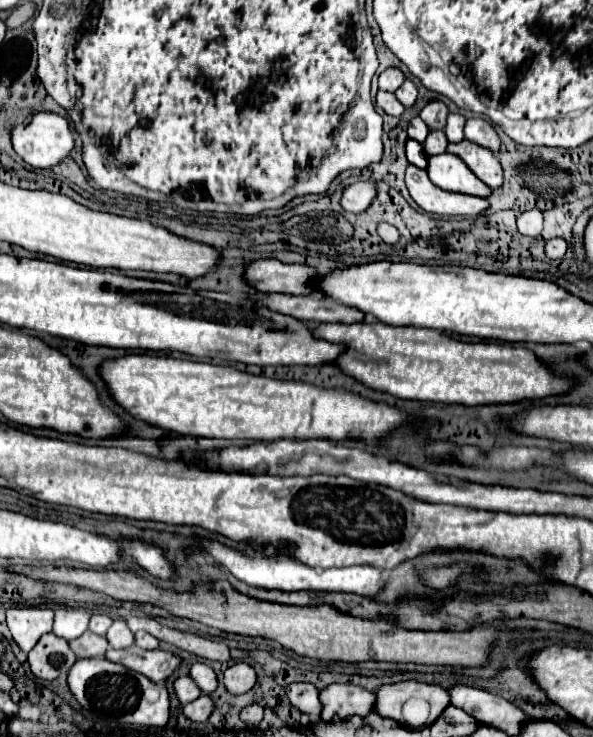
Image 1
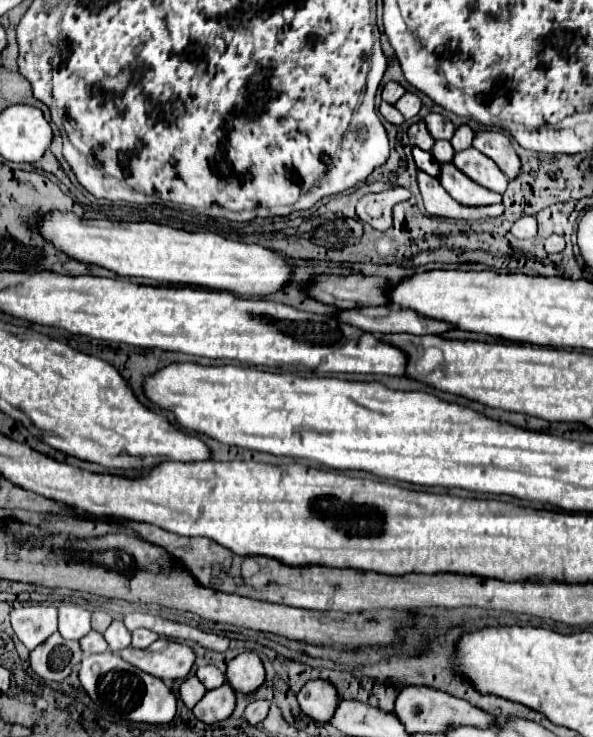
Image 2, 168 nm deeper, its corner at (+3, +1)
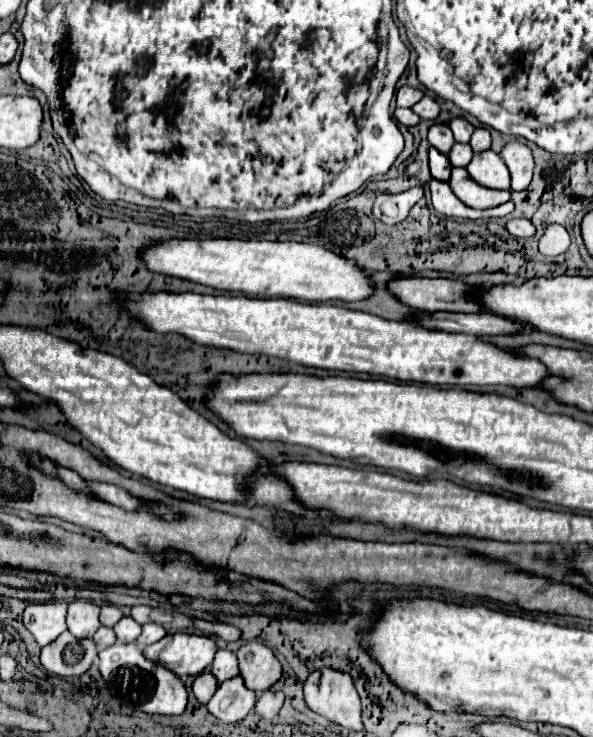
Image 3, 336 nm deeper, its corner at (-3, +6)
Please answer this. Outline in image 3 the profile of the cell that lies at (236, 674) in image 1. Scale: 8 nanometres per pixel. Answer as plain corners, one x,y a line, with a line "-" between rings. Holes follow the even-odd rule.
247,642
237,650
237,658
245,686
257,694
273,688
273,684
283,674
277,656
265,644

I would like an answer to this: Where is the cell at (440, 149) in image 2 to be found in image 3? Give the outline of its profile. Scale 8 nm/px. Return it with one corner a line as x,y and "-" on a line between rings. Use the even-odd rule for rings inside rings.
455,144
449,152
449,160
453,166
459,166
459,168
467,168
467,164
471,162
473,158
473,150
469,144

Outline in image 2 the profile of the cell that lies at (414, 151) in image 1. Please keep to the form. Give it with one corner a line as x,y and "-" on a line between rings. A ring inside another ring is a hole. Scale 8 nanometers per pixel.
413,147
413,159
415,159
415,165
421,171
425,171
427,175
437,177
437,173
439,173
439,161
435,161
435,157
429,151
421,151
419,147

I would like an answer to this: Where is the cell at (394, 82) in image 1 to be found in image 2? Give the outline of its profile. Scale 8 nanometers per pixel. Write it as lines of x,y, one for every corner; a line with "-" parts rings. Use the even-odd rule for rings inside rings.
389,81
389,83
383,85
381,97
383,97
383,101
387,101
387,103
395,103
403,93
405,93
405,87
401,87
397,81

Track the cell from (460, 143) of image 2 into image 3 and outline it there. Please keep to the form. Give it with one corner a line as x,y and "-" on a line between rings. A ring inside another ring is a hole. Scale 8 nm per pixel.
477,128
477,130
473,132
469,144
471,144
471,148
473,148
475,154
477,154
477,152
485,152
485,150
489,150
489,148
491,148
491,134
489,134
489,130
485,130
485,128

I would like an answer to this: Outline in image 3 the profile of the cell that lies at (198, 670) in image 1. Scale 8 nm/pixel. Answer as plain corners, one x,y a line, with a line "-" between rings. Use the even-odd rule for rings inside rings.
219,650
215,654
213,664
211,664
211,672
219,682
225,682
225,680
229,680
233,676
239,676
239,662
237,662
235,652

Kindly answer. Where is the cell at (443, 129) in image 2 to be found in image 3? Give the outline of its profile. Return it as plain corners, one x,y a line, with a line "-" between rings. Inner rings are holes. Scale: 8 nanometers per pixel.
453,118
453,120
449,122
449,126
451,126
451,132
453,132
455,140
461,142
461,144
467,144
467,142
471,140
473,130
475,130
465,118

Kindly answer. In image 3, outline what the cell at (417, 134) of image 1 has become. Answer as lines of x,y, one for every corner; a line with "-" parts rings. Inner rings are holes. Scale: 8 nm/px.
433,124
429,128
429,144
435,146
441,154
449,154
449,150
455,144
451,128
447,124

